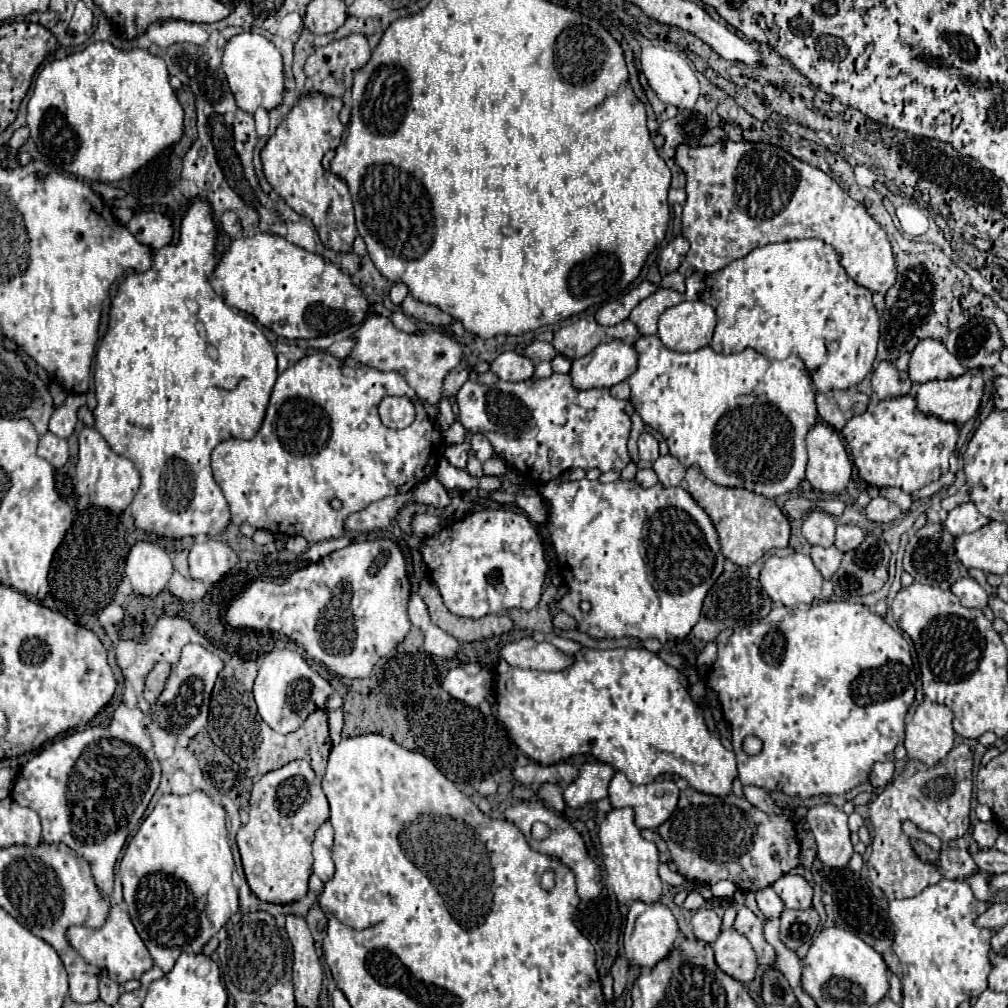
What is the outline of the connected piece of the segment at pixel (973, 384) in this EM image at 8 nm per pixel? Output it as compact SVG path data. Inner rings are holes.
M974 369L956 379L922 383L916 393L916 403L924 415L934 415L940 421L962 425L976 415L982 393L982 373Z

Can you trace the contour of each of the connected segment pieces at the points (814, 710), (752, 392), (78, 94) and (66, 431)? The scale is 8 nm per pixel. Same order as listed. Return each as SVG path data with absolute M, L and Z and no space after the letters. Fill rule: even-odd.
M826 601L826 603L816 603L810 605L808 609L804 607L776 607L770 611L770 615L766 619L762 619L756 625L748 625L742 629L734 629L734 631L722 631L718 635L718 659L714 661L708 677L708 687L718 695L720 703L722 703L722 711L726 721L732 727L732 745L734 751L740 755L742 751L742 739L746 735L756 735L762 739L764 749L762 753L758 753L756 757L752 757L750 761L738 761L738 779L742 781L742 785L754 785L760 787L768 793L780 791L788 797L794 799L808 799L814 795L842 795L852 791L854 787L858 787L860 783L868 781L872 765L878 761L894 761L894 747L898 743L904 743L904 717L914 701L914 685L910 681L910 671L912 671L912 655L910 655L910 645L904 639L904 635L896 629L892 629L882 617L874 615L868 611L866 605L858 605L858 603L848 603L848 601ZM870 669L870 675L862 675L864 671ZM858 677L858 703L856 703L856 695L854 695L854 681Z
M650 335L650 337L640 337L636 343L634 343L634 349L638 351L638 367L636 371L628 377L628 383L630 383L630 401L634 405L634 409L638 411L640 419L650 425L654 431L662 433L662 437L666 439L668 447L670 447L670 455L676 457L684 467L692 467L696 465L712 483L716 485L722 485L722 487L742 487L742 489L748 489L748 491L754 491L758 495L764 495L768 499L774 499L778 495L784 495L784 493L790 493L792 489L796 489L800 485L800 481L804 479L804 469L806 469L806 433L816 425L818 421L818 413L816 413L816 403L814 403L814 397L816 397L816 389L812 385L812 377L810 373L806 371L804 362L800 357L796 355L790 355L788 359L784 361L774 359L768 359L764 355L760 355L758 351L754 349L744 349L740 353L732 353L732 355L722 355L722 353L716 353L712 351L712 347L702 347L694 353L676 353L676 351L670 351L666 349L658 335Z
M98 41L98 43L92 43L88 45L84 51L78 51L74 55L68 55L66 59L60 59L60 61L50 61L44 65L44 69L38 73L36 81L34 81L34 91L32 91L32 97L28 101L28 129L30 129L30 135L32 135L32 141L36 143L38 151L48 157L52 161L54 167L58 167L60 171L66 171L66 173L72 173L72 175L78 175L82 179L88 179L88 181L100 181L100 183L116 183L124 177L130 177L132 173L136 173L140 167L144 167L148 161L152 161L160 151L164 151L166 147L178 143L182 139L182 133L184 133L184 127L182 127L182 117L184 117L184 111L176 99L176 93L174 89L170 87L168 83L168 69L166 69L166 63L152 55L150 51L144 51L144 49L132 49L132 51L120 51L116 47L112 47L108 41Z
M68 395L64 405L60 405L50 417L50 431L58 437L68 439L74 433L74 425L78 421L76 411L86 403L86 395Z

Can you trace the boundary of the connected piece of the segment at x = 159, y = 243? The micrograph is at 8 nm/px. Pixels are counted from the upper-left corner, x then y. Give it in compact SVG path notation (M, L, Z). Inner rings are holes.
M136 213L126 227L140 243L150 245L154 249L170 245L174 237L172 221L160 213Z

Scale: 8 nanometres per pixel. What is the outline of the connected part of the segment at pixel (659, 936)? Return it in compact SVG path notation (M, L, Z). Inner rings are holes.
M634 901L630 905L624 929L624 951L632 965L652 969L658 961L666 959L672 953L676 937L678 937L678 923L666 905L662 903L646 905L642 901Z

